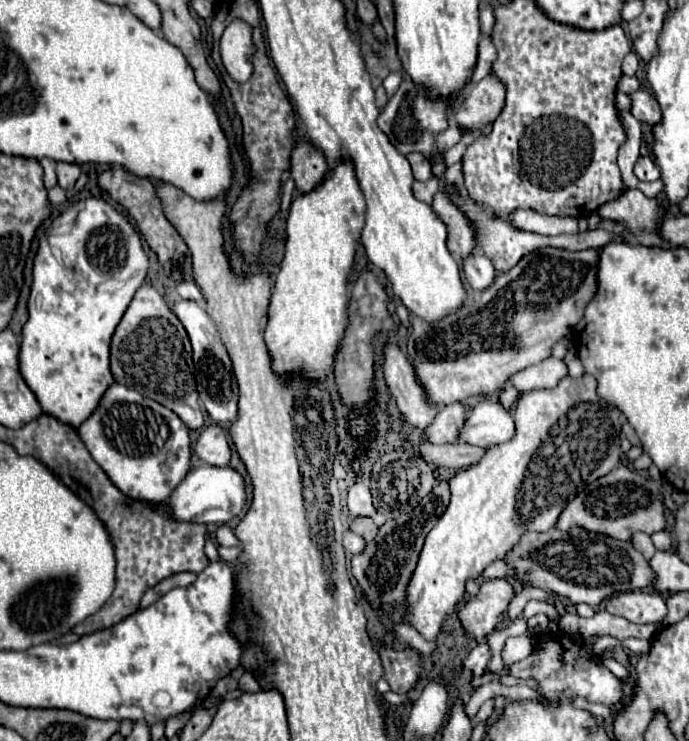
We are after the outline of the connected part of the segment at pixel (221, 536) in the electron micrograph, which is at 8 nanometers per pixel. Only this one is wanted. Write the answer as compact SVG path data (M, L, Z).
M221 525L221 527L217 529L217 541L219 541L219 545L223 545L223 547L231 547L231 545L239 547L239 539L237 539L235 531L233 531L231 527L227 527L227 525Z

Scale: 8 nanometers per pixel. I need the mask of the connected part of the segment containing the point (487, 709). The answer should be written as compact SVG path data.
M490 698L484 702L484 704L480 707L476 716L473 718L472 723L475 725L479 721L486 721L494 711L494 698Z

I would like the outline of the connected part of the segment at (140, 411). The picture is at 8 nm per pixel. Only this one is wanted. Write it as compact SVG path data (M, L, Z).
M121 383L107 389L95 413L79 427L79 435L109 479L125 495L139 501L167 501L173 487L191 469L191 439L185 423L161 403Z

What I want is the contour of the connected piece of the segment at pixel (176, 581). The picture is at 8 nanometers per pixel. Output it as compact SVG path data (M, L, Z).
M185 571L185 573L175 573L175 575L171 575L167 581L163 581L163 583L159 585L159 589L155 587L155 591L161 593L165 587L187 587L187 585L191 585L195 579L197 579L197 575L195 575L195 573L189 573L189 571Z

